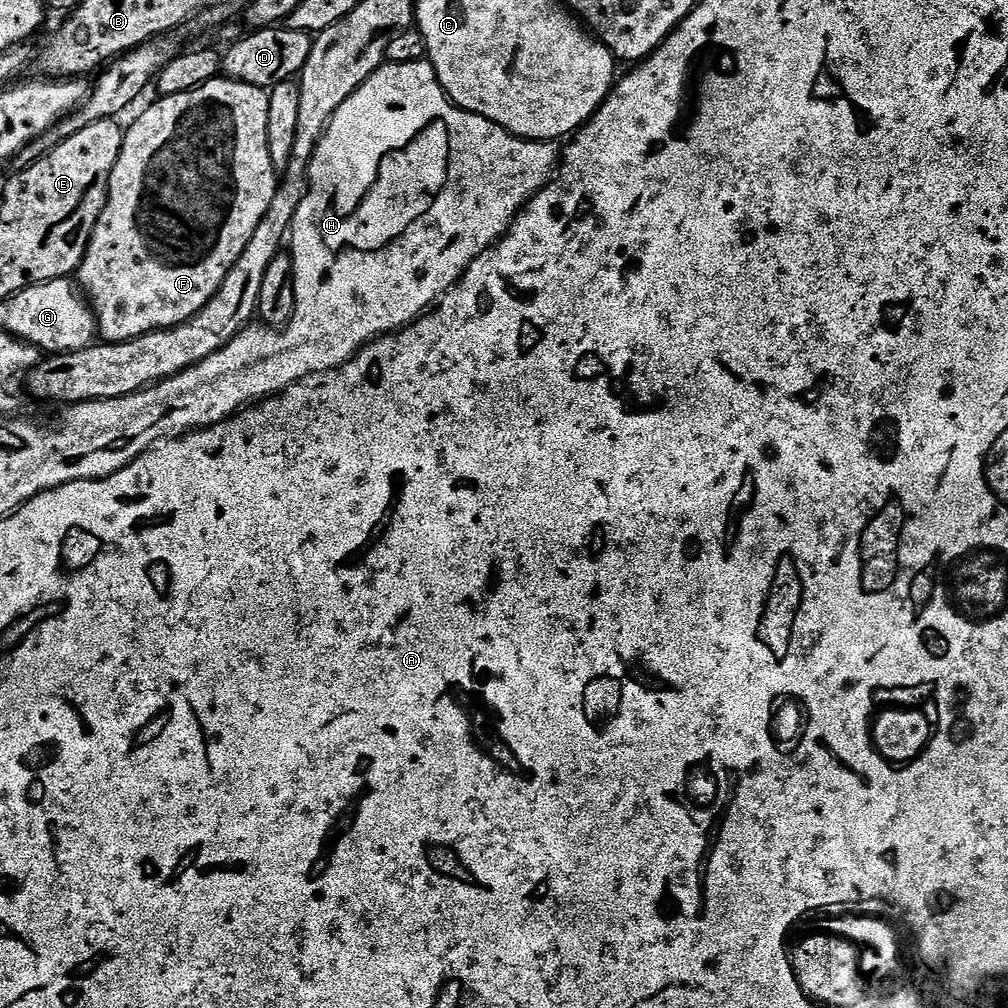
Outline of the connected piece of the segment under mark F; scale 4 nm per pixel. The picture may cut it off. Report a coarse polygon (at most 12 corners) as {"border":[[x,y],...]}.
{"border":[[265,89],[127,125],[78,269],[120,344],[200,313],[278,187]]}

